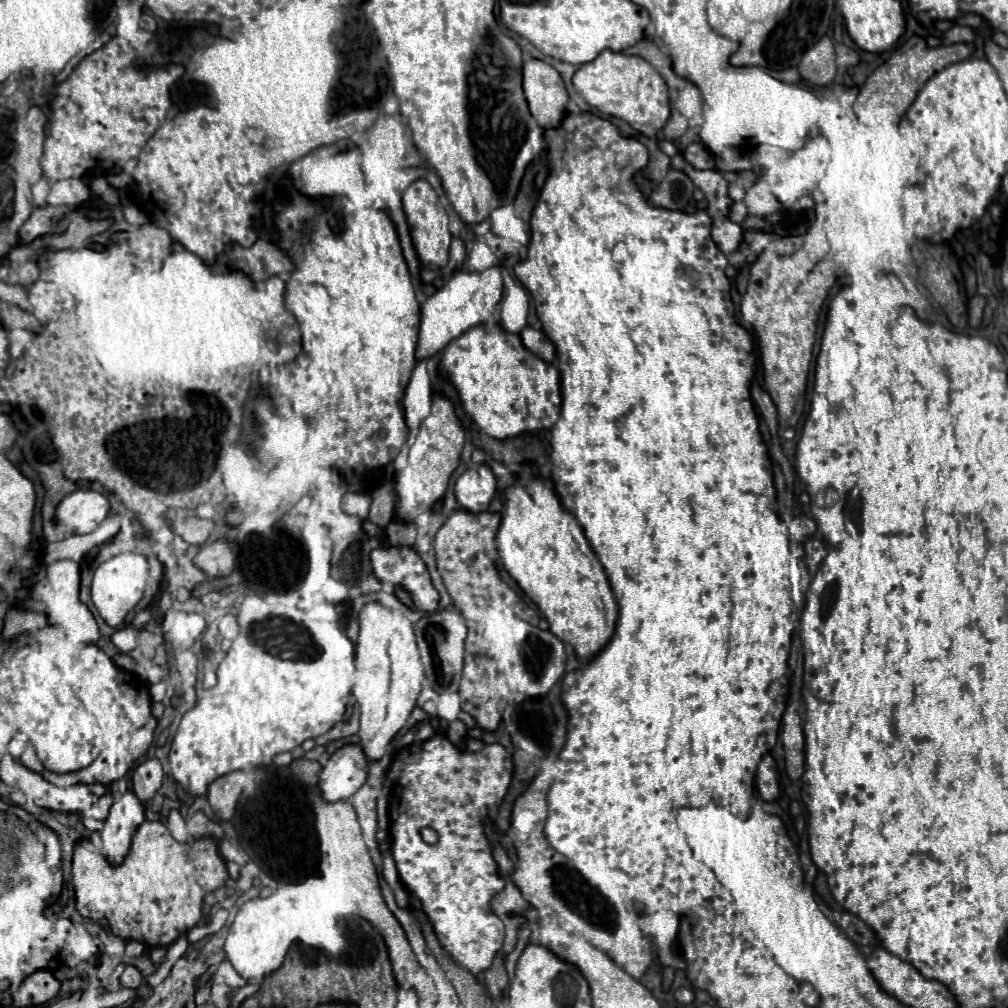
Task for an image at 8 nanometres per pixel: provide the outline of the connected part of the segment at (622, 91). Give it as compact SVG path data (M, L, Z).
M604 49L592 63L584 63L576 69L572 85L590 107L596 107L600 113L624 119L644 137L656 137L670 117L668 87L656 69L642 57Z

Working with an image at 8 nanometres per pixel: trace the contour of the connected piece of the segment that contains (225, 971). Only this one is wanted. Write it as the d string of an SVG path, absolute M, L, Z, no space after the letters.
M222 961L222 963L220 963L220 967L218 967L218 977L220 977L220 981L224 981L224 983L226 983L228 987L232 987L232 989L238 989L238 987L244 987L244 985L246 985L246 979L240 977L228 961Z

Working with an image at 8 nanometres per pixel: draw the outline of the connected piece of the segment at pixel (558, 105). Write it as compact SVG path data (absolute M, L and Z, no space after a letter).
M528 59L524 63L524 95L532 117L542 129L560 127L568 113L568 93L554 67L538 59Z

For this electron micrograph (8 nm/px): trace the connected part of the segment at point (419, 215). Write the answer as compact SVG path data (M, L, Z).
M418 179L414 181L406 191L404 191L404 213L406 213L406 221L410 227L410 235L412 235L412 245L416 249L416 255L420 259L420 265L426 267L444 267L448 263L448 249L450 249L450 241L452 235L448 231L448 215L444 211L444 207L438 201L438 195L434 193L434 189L430 187L428 181Z

